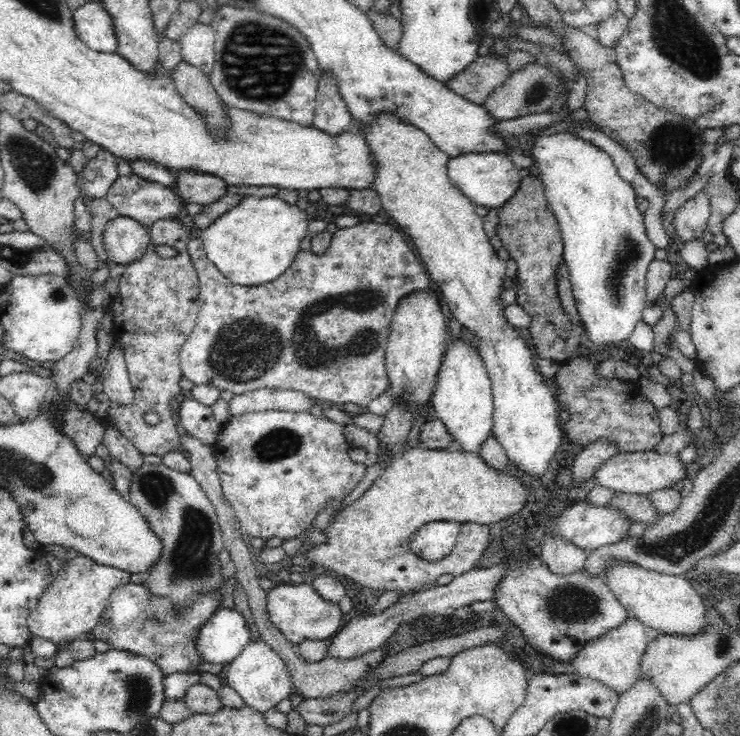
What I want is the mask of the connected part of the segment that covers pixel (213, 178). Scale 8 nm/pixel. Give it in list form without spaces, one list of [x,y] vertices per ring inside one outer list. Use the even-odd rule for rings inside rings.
[[[180,171],[175,178],[178,196],[184,203],[207,205],[227,193],[228,184],[219,176],[198,171]]]

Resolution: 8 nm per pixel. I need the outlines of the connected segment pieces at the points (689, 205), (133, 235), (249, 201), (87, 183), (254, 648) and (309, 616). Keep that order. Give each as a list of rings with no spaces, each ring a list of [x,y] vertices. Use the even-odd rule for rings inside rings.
[[[701,190],[674,212],[672,224],[678,238],[682,238],[685,243],[701,240],[707,230],[710,213],[710,199],[706,191]]]
[[[118,216],[106,223],[103,243],[109,262],[129,265],[146,252],[150,244],[149,229],[133,218]]]
[[[246,195],[232,210],[197,235],[202,239],[207,257],[229,281],[242,286],[258,286],[274,281],[293,263],[296,253],[301,250],[300,242],[306,238],[308,222],[308,215],[298,205],[289,205],[276,195],[262,198]]]
[[[105,149],[88,162],[82,174],[78,175],[80,194],[84,197],[102,198],[106,196],[112,183],[119,177],[117,173],[118,158]]]
[[[262,640],[246,644],[244,650],[230,663],[224,680],[227,681],[227,686],[242,697],[246,706],[255,708],[261,713],[268,712],[272,708],[276,709],[282,700],[289,699],[295,692],[286,663],[278,656],[277,651]]]
[[[281,582],[265,594],[265,605],[271,623],[284,637],[298,646],[304,640],[325,640],[338,634],[342,612],[338,604],[326,602],[307,583],[300,585]]]

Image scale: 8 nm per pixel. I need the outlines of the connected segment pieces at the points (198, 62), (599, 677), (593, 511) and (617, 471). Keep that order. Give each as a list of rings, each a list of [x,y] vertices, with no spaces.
[[[197,23],[190,27],[179,40],[181,59],[207,75],[212,72],[215,60],[215,34],[213,27]]]
[[[628,615],[616,630],[608,632],[606,636],[594,642],[586,643],[572,662],[578,675],[590,677],[616,693],[626,692],[640,676],[639,662],[648,644],[644,627],[636,617]]]
[[[582,500],[571,504],[561,515],[558,515],[549,526],[549,530],[555,536],[561,536],[564,540],[580,546],[587,551],[593,551],[607,544],[617,543],[626,536],[632,524],[625,514],[610,507],[596,507]]]
[[[653,450],[616,453],[595,470],[593,480],[590,480],[590,484],[602,486],[612,491],[612,493],[650,495],[656,490],[671,488],[673,482],[680,481],[686,474],[686,467],[678,459],[677,454],[658,454]]]

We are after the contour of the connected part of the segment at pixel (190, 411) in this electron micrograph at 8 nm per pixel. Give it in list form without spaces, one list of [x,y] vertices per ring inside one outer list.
[[[181,399],[179,418],[187,435],[200,440],[202,444],[214,446],[222,427],[217,424],[210,406],[194,399]]]

